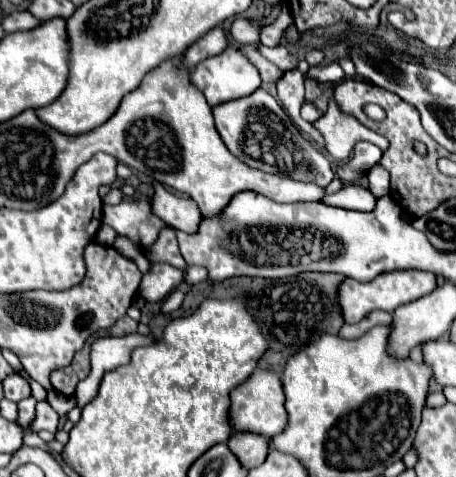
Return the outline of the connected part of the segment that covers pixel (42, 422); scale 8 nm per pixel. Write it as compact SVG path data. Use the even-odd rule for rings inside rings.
M39 400L37 402L37 416L35 416L35 422L31 424L31 428L35 432L39 432L39 430L55 432L58 430L57 422L59 422L59 414L51 408L51 404L47 400Z

